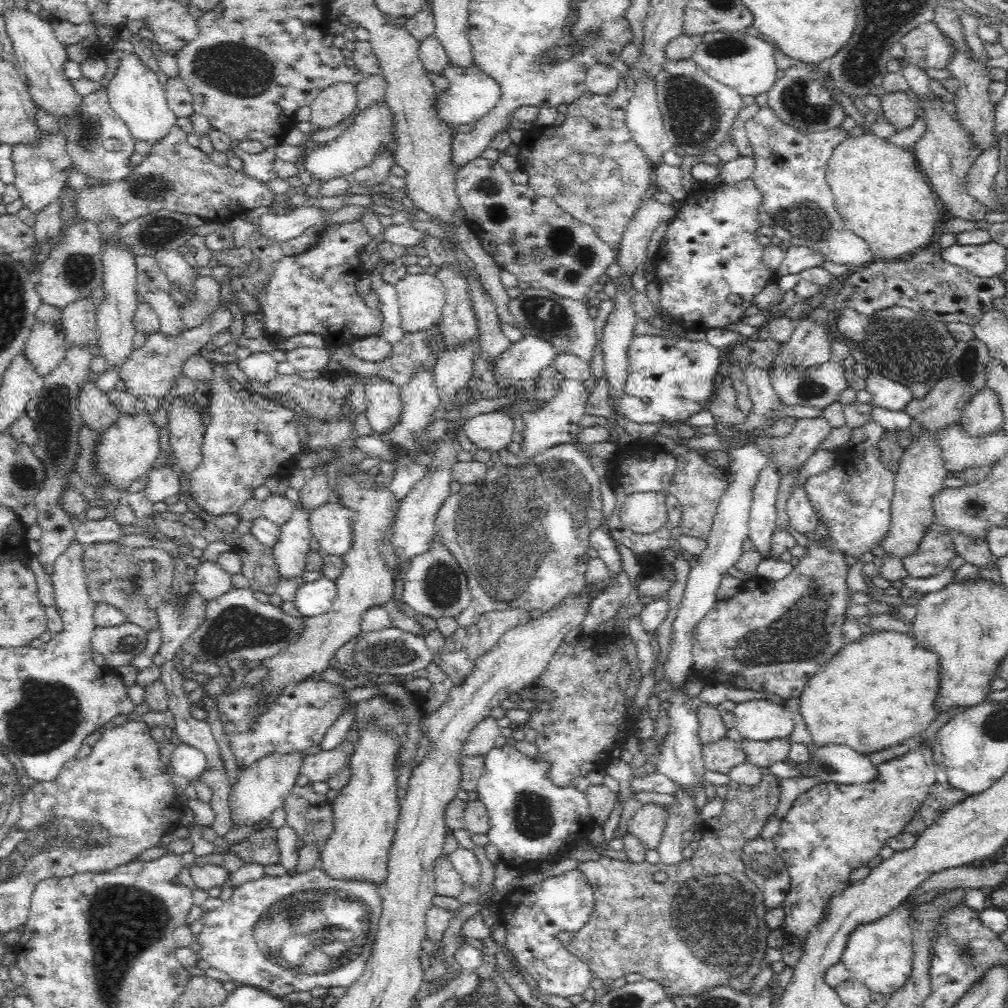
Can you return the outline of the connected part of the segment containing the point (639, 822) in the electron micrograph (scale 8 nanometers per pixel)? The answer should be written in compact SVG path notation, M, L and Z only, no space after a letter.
M655 803L644 804L627 823L627 833L634 835L646 850L654 850L663 838L667 818L664 807Z

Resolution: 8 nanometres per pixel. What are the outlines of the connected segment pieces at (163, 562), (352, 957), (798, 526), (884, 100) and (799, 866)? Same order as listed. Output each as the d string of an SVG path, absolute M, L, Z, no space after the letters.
M101 542L83 547L82 564L89 595L96 605L115 606L116 609L122 610L128 623L141 626L147 633L150 630L160 630L160 608L173 590L174 572L177 571L170 552L154 547L130 548L118 542Z
M320 867L298 870L296 874L270 876L234 887L232 896L215 910L202 915L203 927L195 937L201 948L199 958L210 968L228 974L235 984L262 988L275 997L312 988L348 988L362 977L366 961L372 954L382 914L385 883L366 879L333 879Z
M804 484L802 485L793 489L786 503L789 526L792 526L796 532L800 532L801 536L810 538L812 542L820 542L822 538L814 534L818 526L818 518L815 517L813 506L804 493Z
M884 92L880 96L881 111L898 131L908 128L916 120L915 107L908 99L906 92Z
M916 742L903 758L895 759L877 766L878 778L874 782L841 785L836 783L820 783L814 788L800 794L785 818L781 820L780 831L772 839L778 854L786 863L790 875L790 892L781 904L785 916L782 928L788 936L792 934L802 940L807 937L810 929L823 918L823 909L827 900L837 891L841 891L850 882L852 870L867 866L868 862L878 856L880 849L886 846L890 838L905 831L916 812L921 810L932 785L942 777L934 765L933 745Z

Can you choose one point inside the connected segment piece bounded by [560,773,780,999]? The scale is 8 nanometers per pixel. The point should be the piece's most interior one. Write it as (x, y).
(719, 941)

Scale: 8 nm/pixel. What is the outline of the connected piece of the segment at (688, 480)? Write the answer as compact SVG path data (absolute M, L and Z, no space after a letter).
M695 449L688 450L676 457L677 468L674 470L673 480L669 484L666 494L676 497L682 505L679 528L686 536L696 536L707 540L718 504L729 488L726 476L716 476L716 466L702 460L702 456Z

